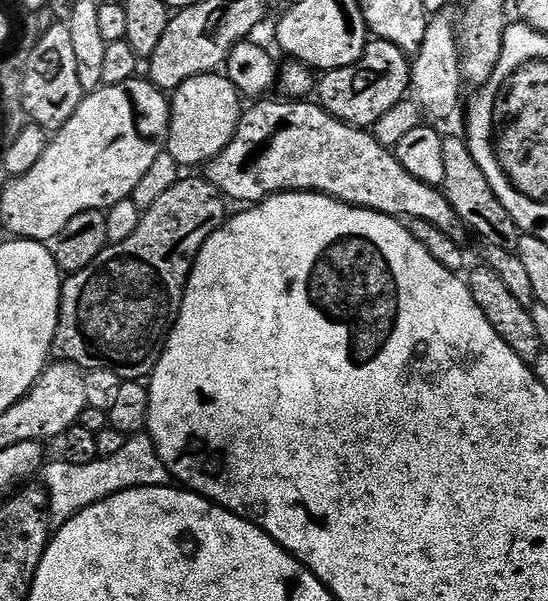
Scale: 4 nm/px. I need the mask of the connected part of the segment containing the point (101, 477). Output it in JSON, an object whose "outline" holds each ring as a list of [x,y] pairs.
{"outline":[[[148,435],[130,436],[123,451],[110,457],[98,457],[97,460],[76,466],[62,459],[50,460],[44,466],[44,488],[49,494],[49,512],[57,523],[70,521],[79,511],[91,509],[95,503],[104,501],[111,495],[128,489],[142,489],[156,485],[169,485],[171,478],[163,459],[159,459],[155,443]]]}

